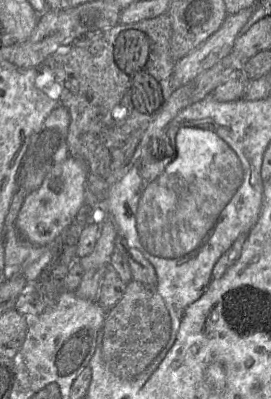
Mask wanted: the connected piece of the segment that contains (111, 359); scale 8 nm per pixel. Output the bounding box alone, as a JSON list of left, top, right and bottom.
[102,280,171,379]

